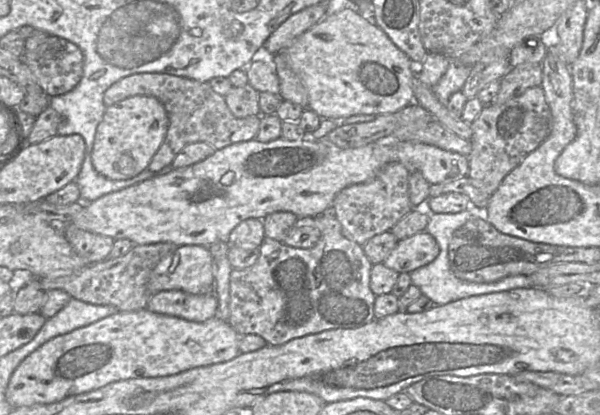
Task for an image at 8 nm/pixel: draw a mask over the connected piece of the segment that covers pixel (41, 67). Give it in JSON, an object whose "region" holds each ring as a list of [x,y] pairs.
{"region":[[[49,36],[36,49],[19,57],[50,97],[74,89],[83,76],[84,54],[71,41]]]}

